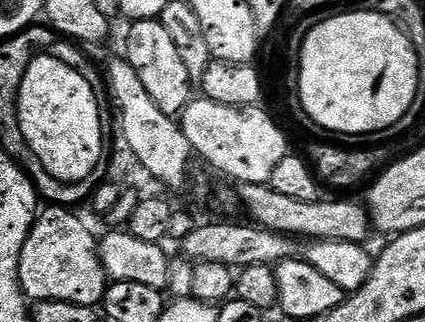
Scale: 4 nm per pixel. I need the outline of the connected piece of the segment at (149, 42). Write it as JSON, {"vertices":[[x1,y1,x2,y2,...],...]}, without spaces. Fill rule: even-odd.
{"vertices":[[137,19,130,26,127,31,127,52,125,52,127,63,133,69,133,73,137,73,141,85,145,85,145,93,153,97,153,105,157,105,161,113,172,117,182,116,183,110,193,98,191,92,193,81,165,25,161,25,158,19]]}

